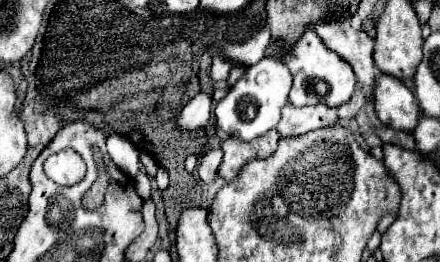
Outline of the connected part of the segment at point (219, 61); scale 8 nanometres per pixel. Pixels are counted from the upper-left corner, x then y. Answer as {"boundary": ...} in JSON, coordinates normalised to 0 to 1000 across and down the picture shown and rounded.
{"boundary":[[[484,218],[484,256],[477,267],[477,294],[486,309],[516,305],[530,240],[516,218]]]}

